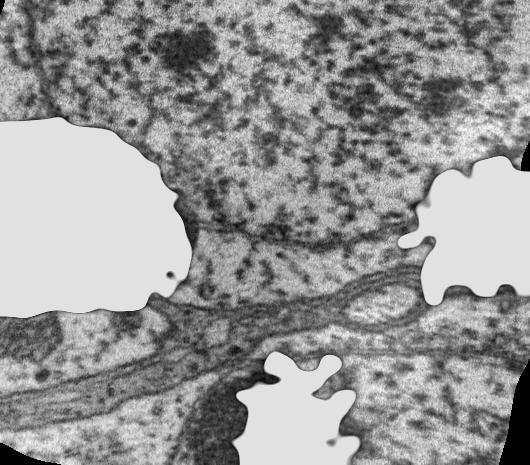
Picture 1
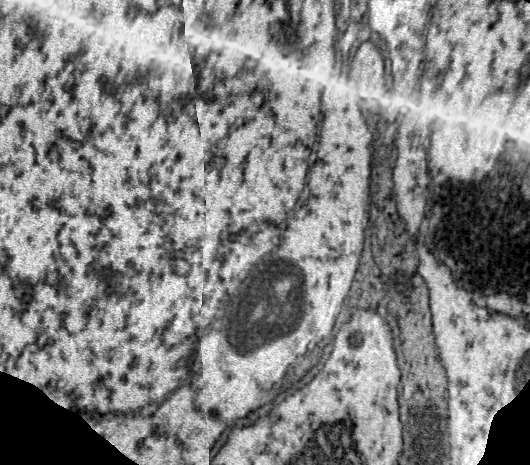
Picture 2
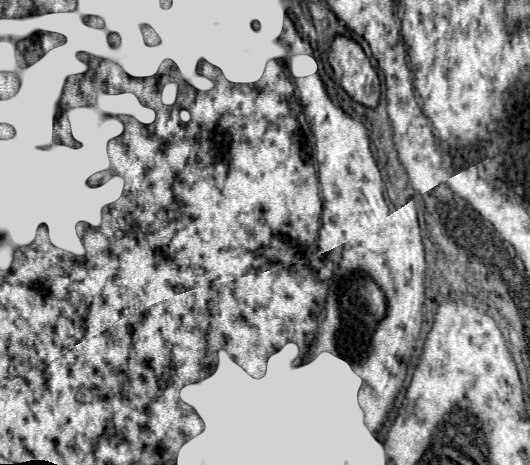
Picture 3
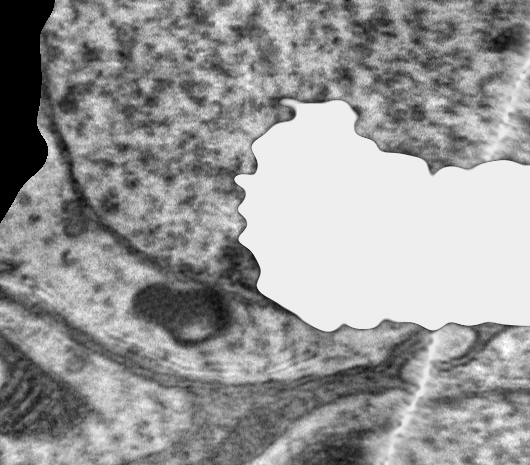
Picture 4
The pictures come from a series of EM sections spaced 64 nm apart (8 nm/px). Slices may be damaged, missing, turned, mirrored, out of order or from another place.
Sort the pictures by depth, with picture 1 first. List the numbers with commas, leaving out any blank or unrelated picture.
1, 2, 4, 3

